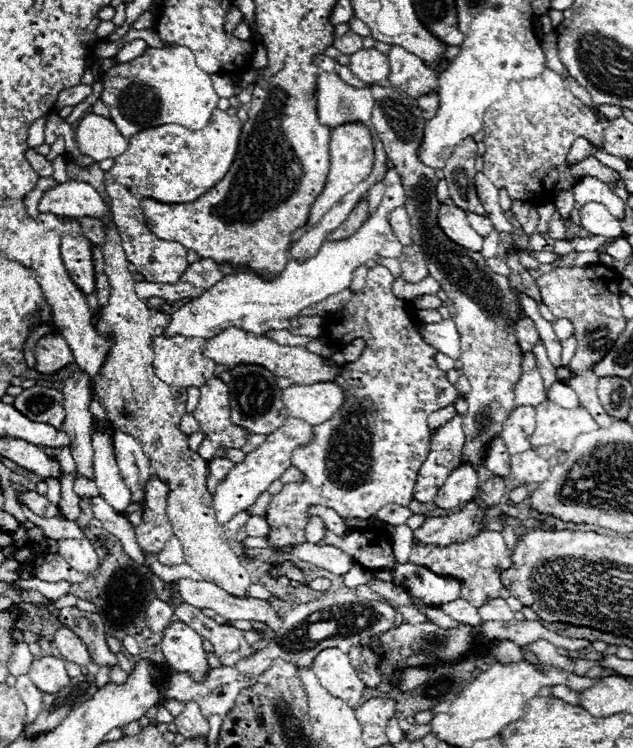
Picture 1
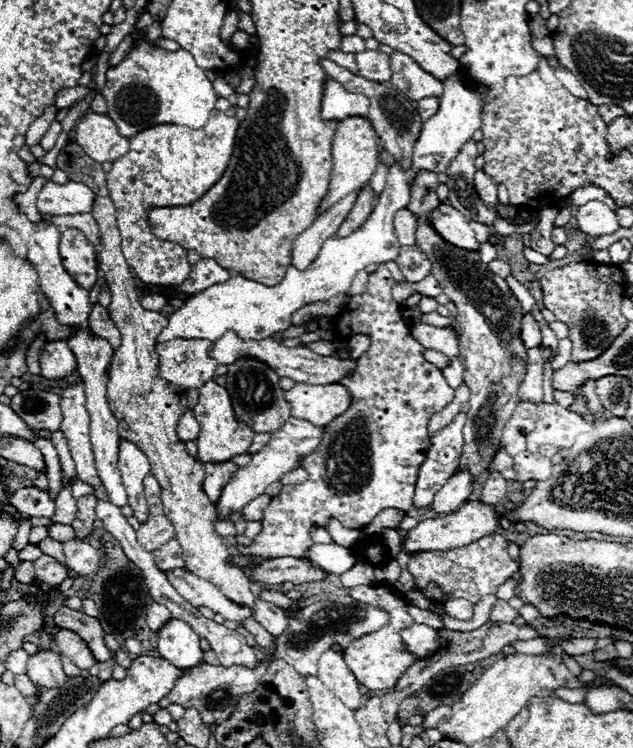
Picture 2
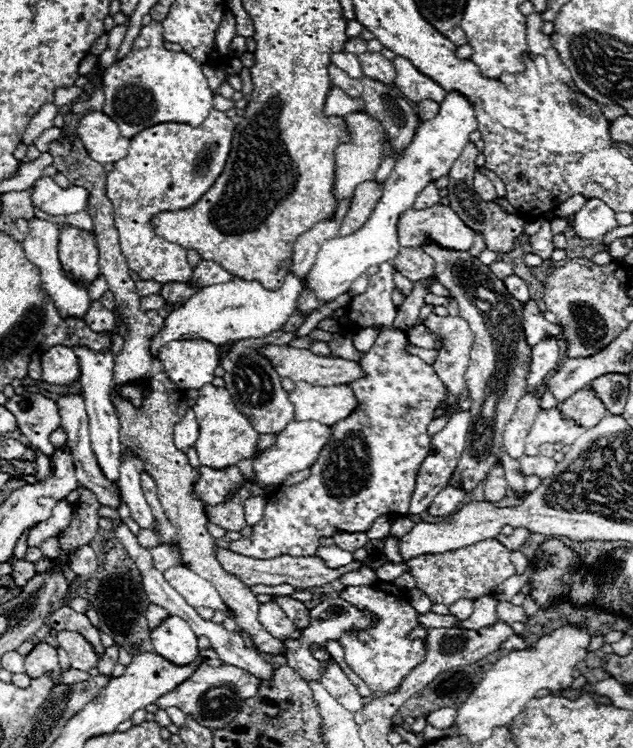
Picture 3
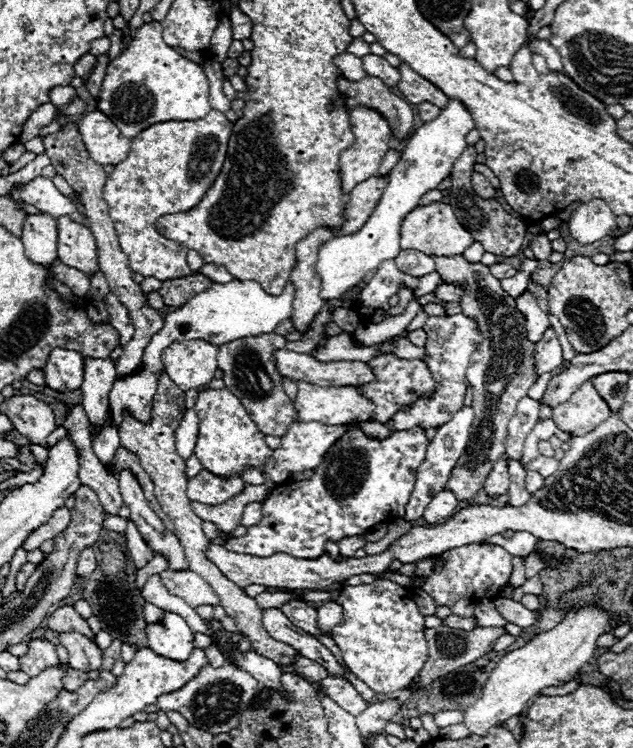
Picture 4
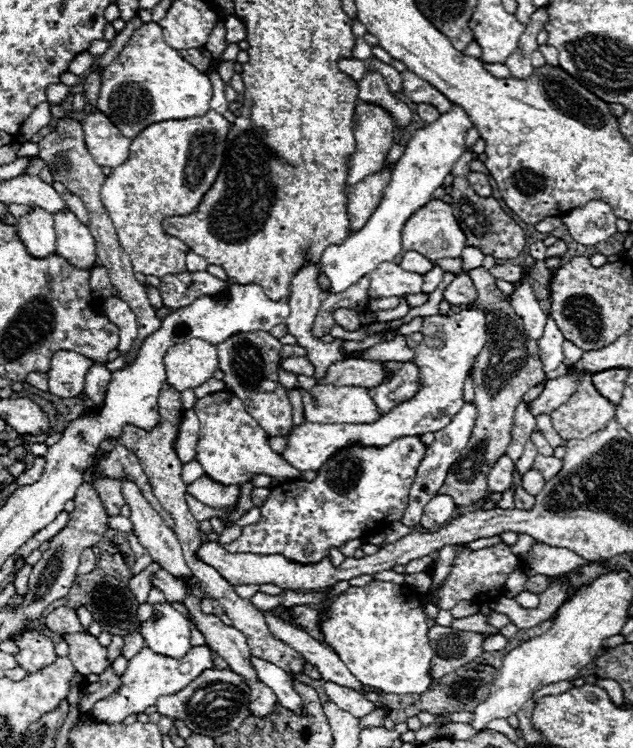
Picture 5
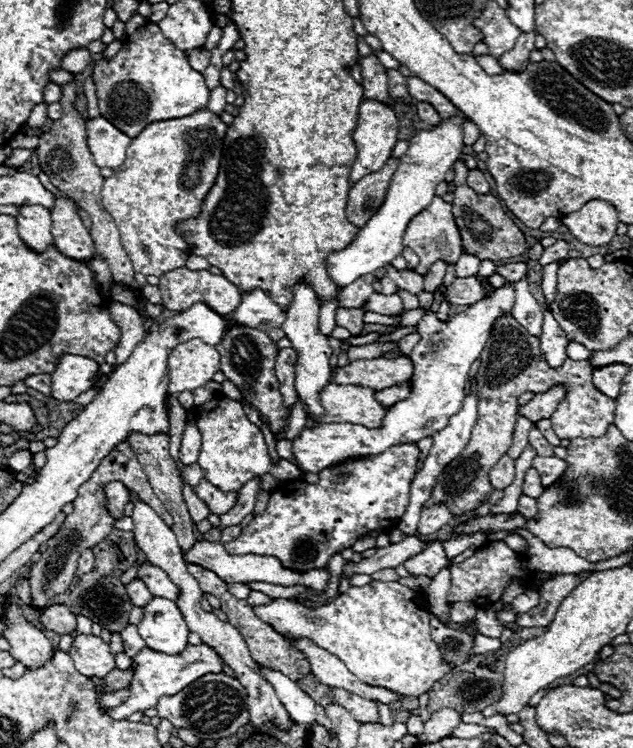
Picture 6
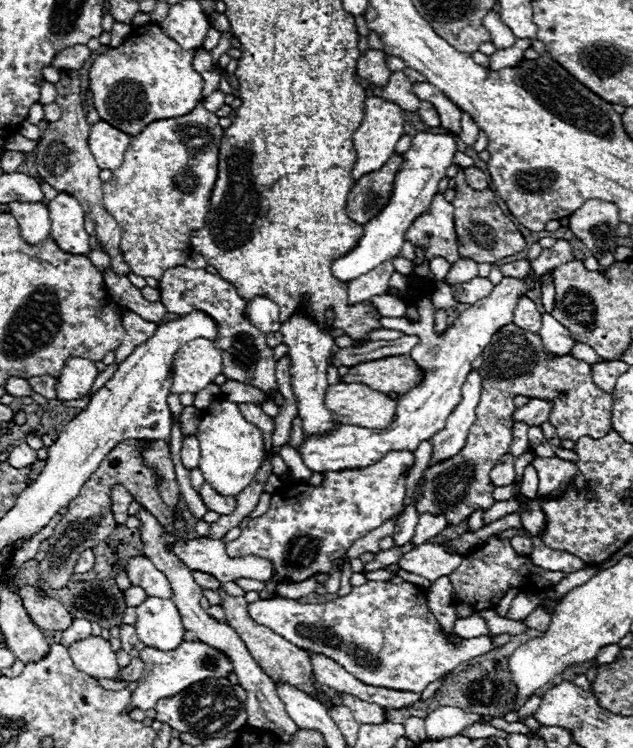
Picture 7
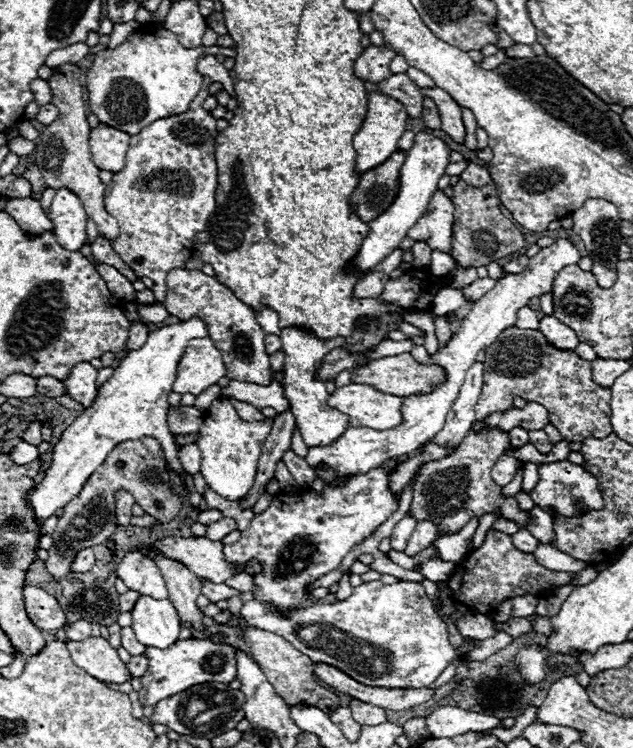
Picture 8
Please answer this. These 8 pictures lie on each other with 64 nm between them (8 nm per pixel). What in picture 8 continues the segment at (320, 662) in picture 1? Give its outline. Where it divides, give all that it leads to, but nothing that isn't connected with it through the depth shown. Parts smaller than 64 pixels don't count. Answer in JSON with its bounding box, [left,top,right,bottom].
[350,698,386,726]

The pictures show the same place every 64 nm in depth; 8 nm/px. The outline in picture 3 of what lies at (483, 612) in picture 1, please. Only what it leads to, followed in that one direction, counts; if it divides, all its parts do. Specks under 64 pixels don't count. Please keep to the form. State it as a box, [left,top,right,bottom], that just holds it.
[496,602,530,624]

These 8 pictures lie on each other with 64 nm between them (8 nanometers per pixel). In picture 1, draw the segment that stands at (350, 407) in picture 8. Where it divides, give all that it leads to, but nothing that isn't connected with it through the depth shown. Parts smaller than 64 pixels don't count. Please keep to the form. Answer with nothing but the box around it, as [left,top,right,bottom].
[282,382,344,426]

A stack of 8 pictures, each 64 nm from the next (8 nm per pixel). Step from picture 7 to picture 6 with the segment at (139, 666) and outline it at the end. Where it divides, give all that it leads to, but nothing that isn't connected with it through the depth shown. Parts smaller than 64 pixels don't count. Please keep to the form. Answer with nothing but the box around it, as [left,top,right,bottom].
[98,668,134,692]

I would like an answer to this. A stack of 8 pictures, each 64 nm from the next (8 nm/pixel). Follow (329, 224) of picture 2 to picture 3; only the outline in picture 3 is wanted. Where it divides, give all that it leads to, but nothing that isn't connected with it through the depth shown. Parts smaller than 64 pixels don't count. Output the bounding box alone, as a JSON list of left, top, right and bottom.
[290,200,350,280]

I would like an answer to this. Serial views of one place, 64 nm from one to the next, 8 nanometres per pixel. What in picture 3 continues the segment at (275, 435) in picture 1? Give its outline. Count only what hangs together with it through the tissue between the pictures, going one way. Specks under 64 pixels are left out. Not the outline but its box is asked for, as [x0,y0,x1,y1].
[254,420,332,486]

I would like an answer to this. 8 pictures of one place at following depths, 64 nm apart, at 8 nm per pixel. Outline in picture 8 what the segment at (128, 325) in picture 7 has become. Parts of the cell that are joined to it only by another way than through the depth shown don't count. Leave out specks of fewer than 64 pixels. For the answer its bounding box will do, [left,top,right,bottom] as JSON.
[124,324,148,350]

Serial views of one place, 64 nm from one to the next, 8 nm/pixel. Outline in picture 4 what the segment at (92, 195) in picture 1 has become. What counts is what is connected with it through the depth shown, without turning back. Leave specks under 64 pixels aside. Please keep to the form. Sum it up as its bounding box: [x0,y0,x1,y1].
[8,178,76,218]

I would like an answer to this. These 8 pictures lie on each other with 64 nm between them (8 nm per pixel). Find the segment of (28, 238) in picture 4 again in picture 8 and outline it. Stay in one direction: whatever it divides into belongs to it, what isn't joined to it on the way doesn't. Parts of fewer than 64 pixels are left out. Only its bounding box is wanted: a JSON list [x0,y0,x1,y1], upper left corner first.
[4,198,52,234]

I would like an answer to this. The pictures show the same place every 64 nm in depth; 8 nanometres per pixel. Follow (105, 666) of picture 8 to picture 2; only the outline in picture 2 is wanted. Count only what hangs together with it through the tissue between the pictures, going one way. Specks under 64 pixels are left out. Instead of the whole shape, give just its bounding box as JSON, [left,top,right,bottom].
[56,630,96,670]

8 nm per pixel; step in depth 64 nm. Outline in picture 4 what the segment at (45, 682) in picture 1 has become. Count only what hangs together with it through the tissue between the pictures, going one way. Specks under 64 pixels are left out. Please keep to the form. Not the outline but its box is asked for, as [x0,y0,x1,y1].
[20,638,58,676]

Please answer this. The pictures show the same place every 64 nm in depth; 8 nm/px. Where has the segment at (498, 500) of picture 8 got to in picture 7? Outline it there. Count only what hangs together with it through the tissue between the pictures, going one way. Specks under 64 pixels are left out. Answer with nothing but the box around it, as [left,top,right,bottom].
[416,324,612,526]

